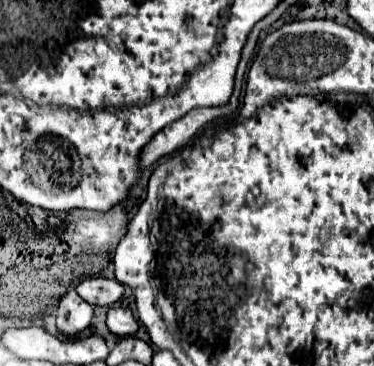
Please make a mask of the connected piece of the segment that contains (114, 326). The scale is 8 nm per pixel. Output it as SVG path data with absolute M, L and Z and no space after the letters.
M111 307L107 313L107 327L111 333L115 333L117 337L127 337L127 335L135 335L135 331L139 329L133 313L129 307Z

